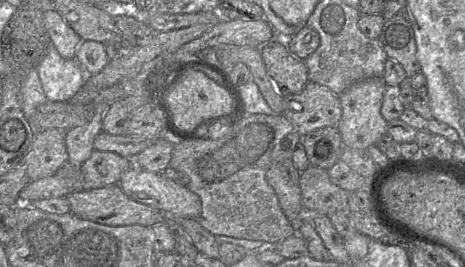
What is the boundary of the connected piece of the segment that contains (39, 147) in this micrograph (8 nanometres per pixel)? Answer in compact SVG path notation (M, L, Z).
M50 128L35 133L24 157L28 182L53 175L68 162L66 131Z

